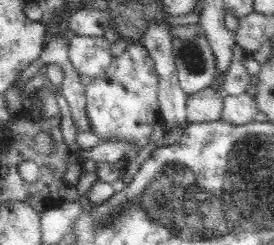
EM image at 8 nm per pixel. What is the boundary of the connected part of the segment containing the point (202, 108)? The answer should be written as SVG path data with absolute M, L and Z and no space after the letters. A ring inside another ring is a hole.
M208 87L186 97L187 120L193 123L217 121L221 119L223 93Z

